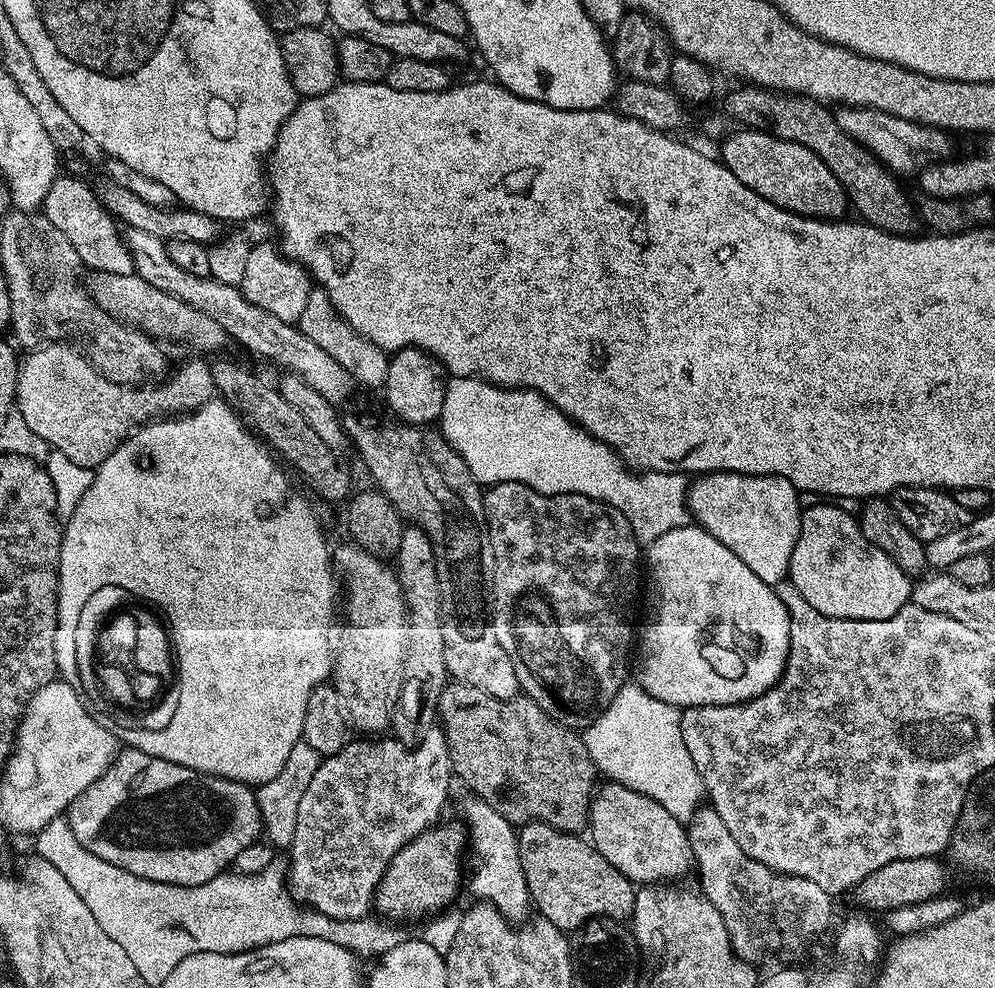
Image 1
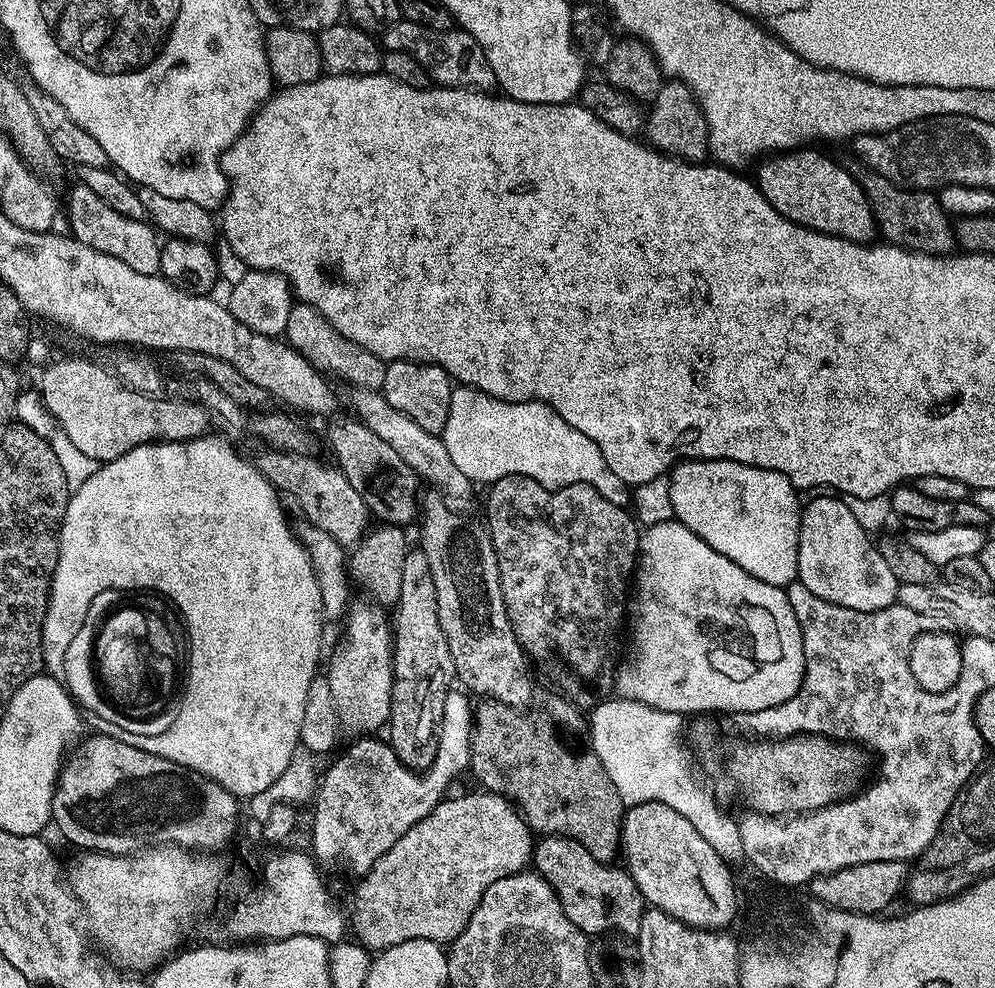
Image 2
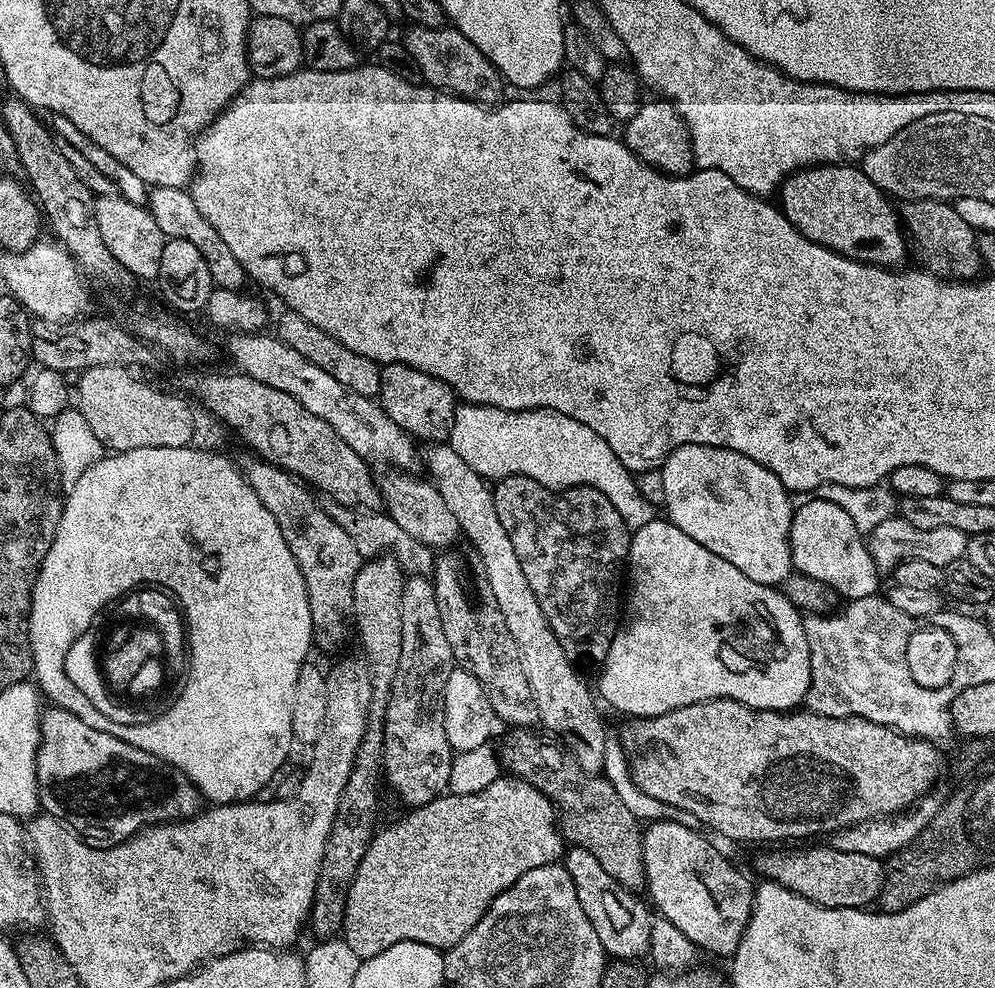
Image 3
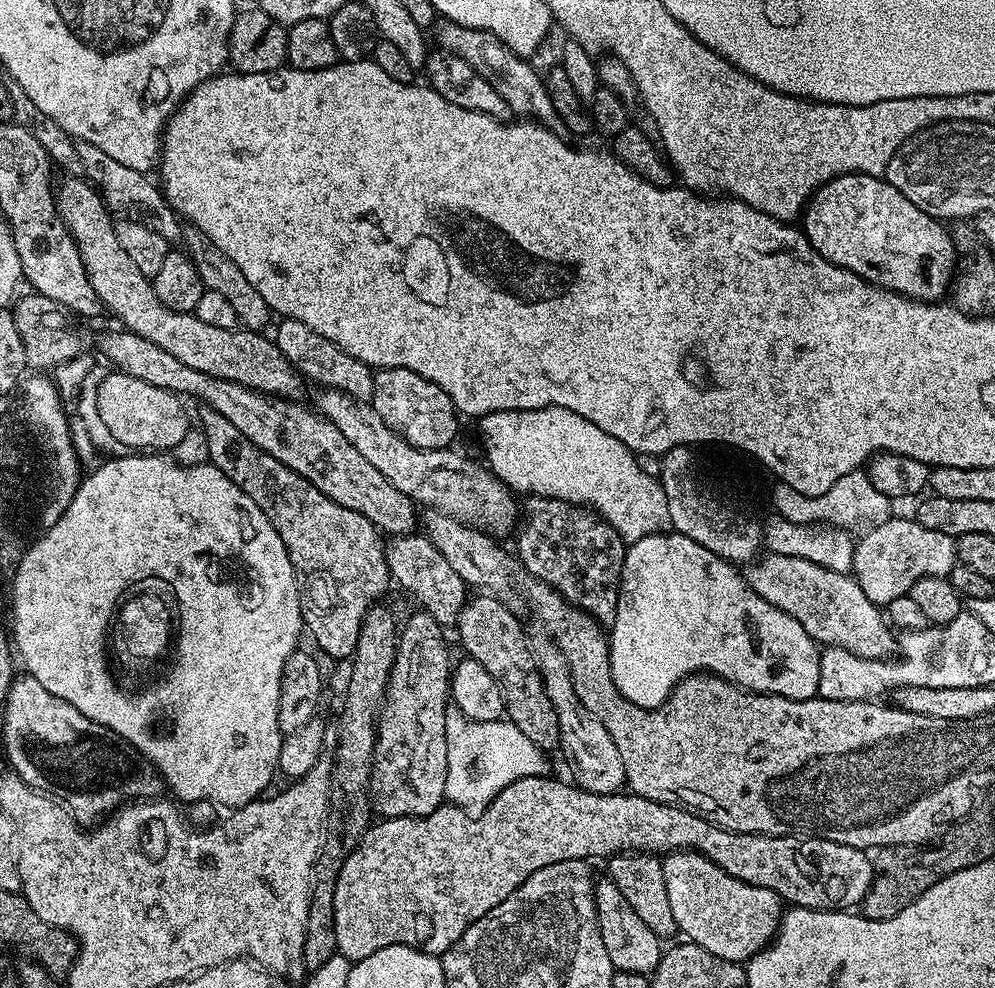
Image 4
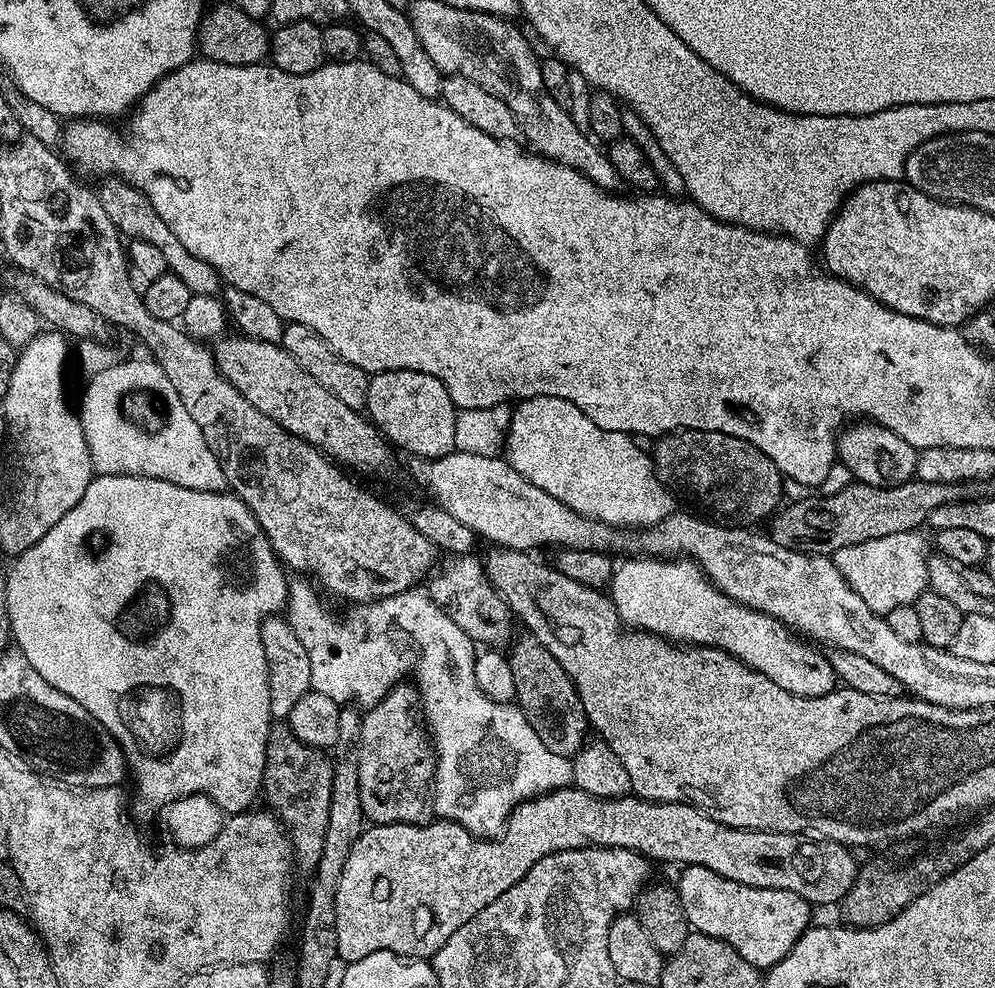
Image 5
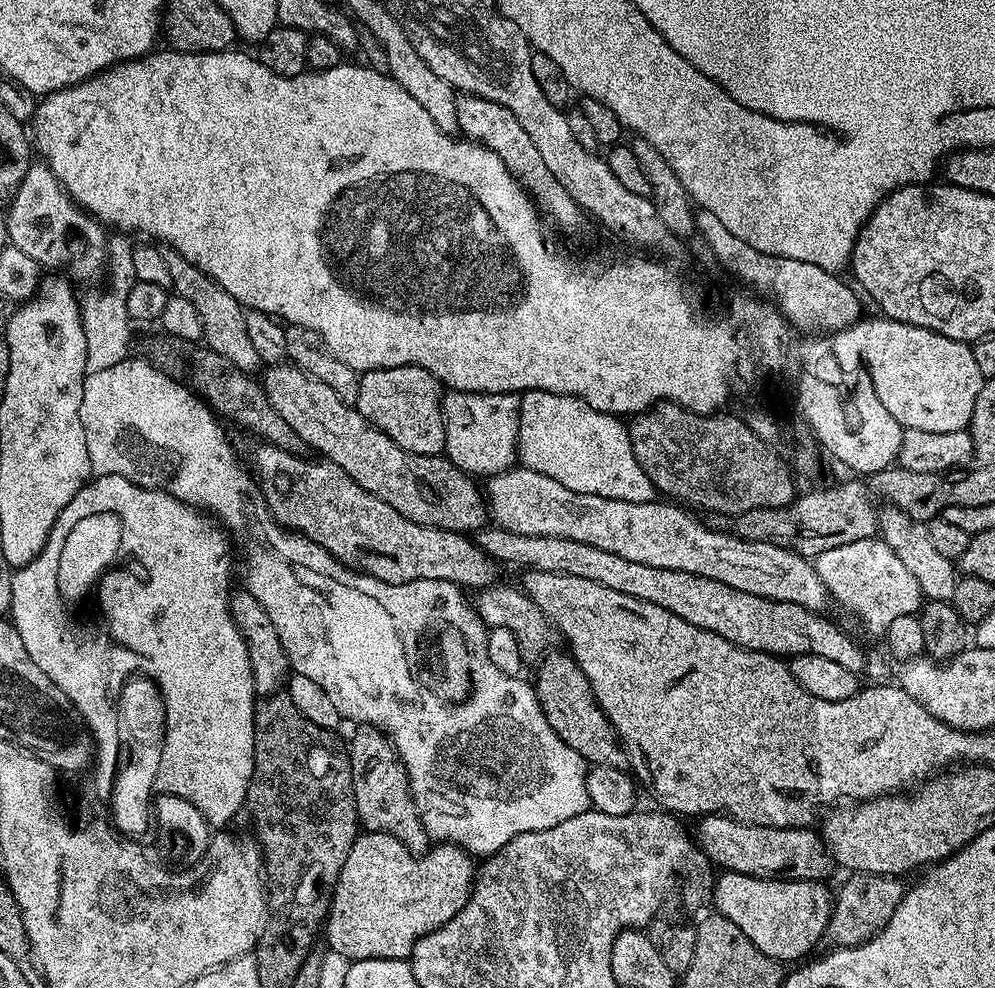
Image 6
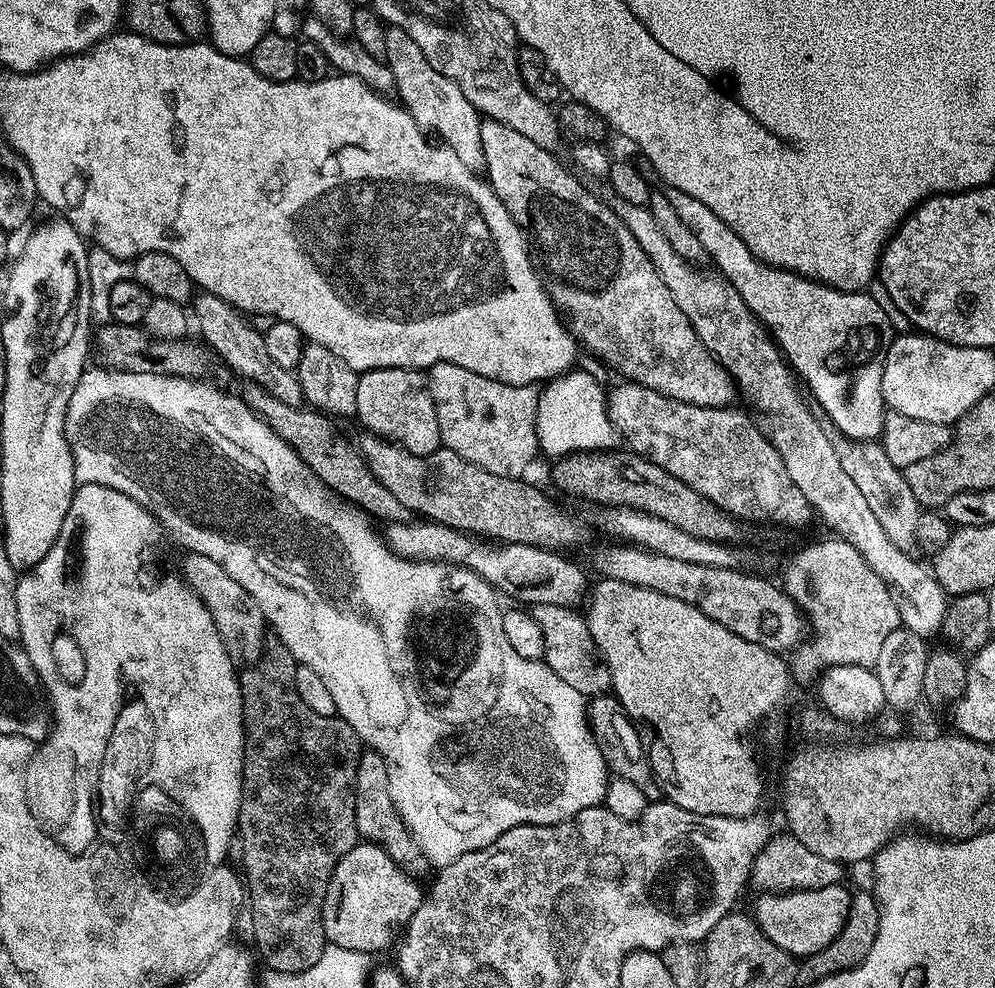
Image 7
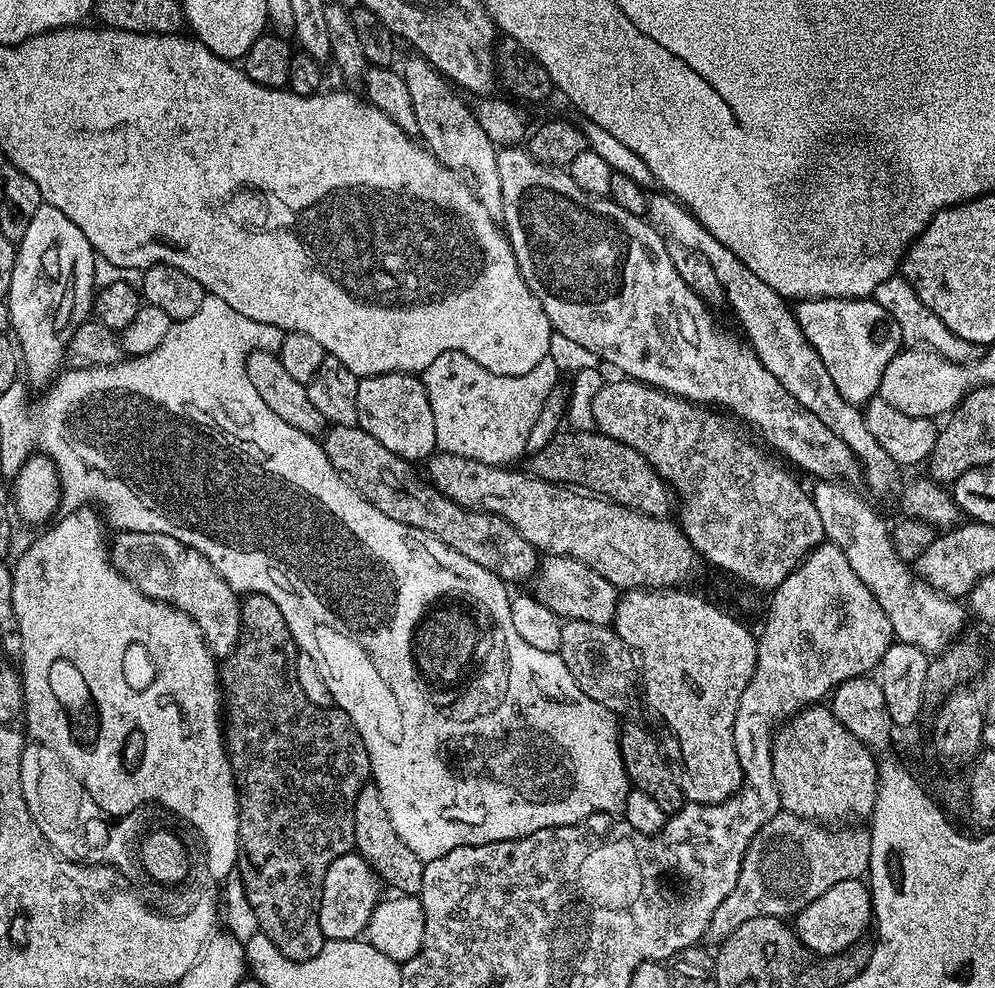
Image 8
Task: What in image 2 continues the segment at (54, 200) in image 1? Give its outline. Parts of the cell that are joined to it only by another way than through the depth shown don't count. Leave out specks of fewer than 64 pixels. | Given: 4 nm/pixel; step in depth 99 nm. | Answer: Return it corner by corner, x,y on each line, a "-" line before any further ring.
76,182
73,183
72,193
68,196
68,224
71,235
77,240
86,242
86,246
94,246
94,250
102,250
102,254
110,254
114,258
122,258
130,270
138,270
138,274
157,275
160,271
160,245
161,237
157,229
147,219
135,220
126,214
120,214
90,186

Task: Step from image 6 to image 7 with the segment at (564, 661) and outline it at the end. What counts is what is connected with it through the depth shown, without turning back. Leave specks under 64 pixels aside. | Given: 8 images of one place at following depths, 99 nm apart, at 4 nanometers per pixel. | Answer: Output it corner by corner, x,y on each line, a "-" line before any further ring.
601,694
591,697
588,704
588,727
592,729
592,737
596,740
598,750
602,750
602,758
609,773
613,777
626,778
626,782
634,782
634,786
642,790
649,802
659,801
662,788
652,770
652,764
648,761
645,737
640,737
641,729
626,714
626,710
617,702
615,696

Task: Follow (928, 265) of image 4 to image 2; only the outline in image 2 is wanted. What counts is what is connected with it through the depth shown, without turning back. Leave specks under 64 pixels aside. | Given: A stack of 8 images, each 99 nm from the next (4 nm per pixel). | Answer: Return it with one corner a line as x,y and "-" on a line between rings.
801,146
761,159
760,169
754,175
756,187
766,202
790,222
813,228
815,232
840,236
843,240
871,241
876,220
862,186
843,163
835,164
830,157
812,148

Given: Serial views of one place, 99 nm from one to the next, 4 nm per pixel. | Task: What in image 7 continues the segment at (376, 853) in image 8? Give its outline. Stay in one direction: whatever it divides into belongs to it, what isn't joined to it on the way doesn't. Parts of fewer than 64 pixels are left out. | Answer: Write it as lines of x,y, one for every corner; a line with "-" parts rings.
371,750
361,751
356,775
356,801
354,802
354,818
356,819
356,835
361,841
377,844
396,865
409,876
424,878
430,871
428,859
418,850
418,842
410,834
410,830
402,822
398,810
394,806
394,798
390,798
390,774
382,754

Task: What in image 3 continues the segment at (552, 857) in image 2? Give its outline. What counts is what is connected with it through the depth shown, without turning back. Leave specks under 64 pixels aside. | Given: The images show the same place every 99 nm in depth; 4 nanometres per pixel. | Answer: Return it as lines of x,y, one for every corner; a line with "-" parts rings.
569,847
562,857
562,863
574,882
578,902
582,902
582,910
586,910
586,918
590,918
590,926
594,926
594,934
598,934
598,942
602,942
605,953
618,960
639,961
640,956
647,957
653,922
653,917
648,916
649,905
644,905
633,889
610,878
590,850

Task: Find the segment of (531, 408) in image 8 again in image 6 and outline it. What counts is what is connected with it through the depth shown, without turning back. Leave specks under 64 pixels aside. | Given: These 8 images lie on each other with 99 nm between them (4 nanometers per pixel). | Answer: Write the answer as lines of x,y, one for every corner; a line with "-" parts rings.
457,392
443,393
444,454
456,468
471,476
491,478
507,472
519,457
517,446
520,425
520,396
510,392

